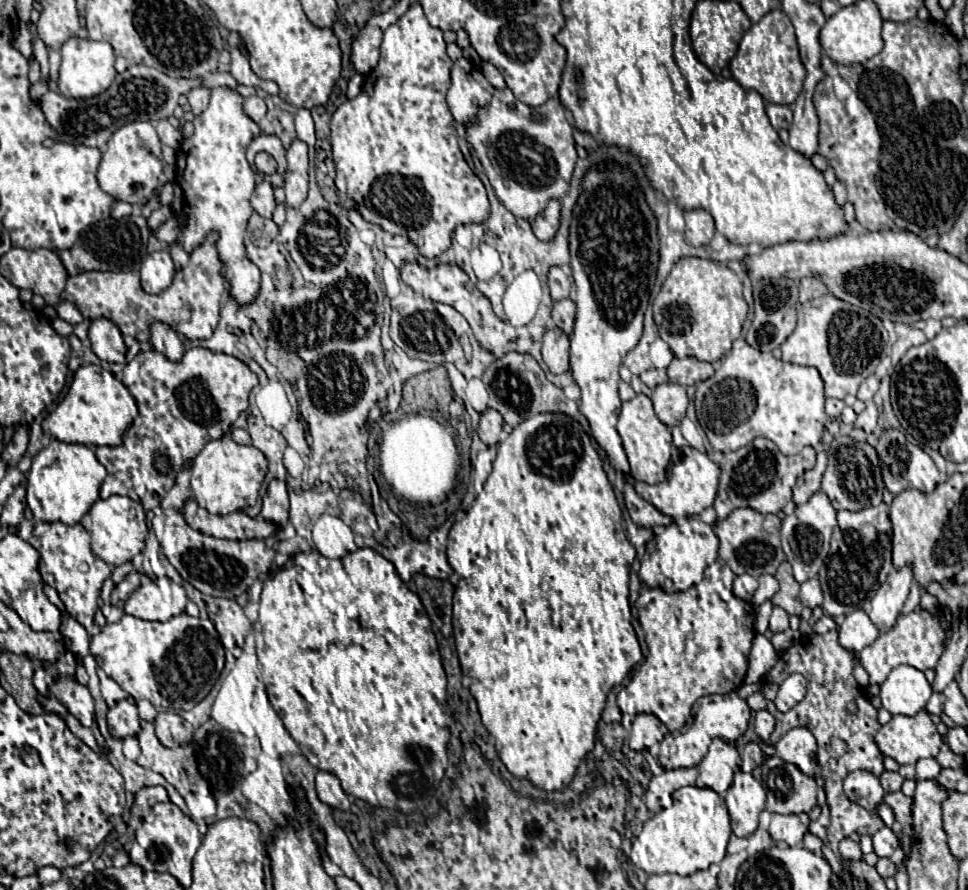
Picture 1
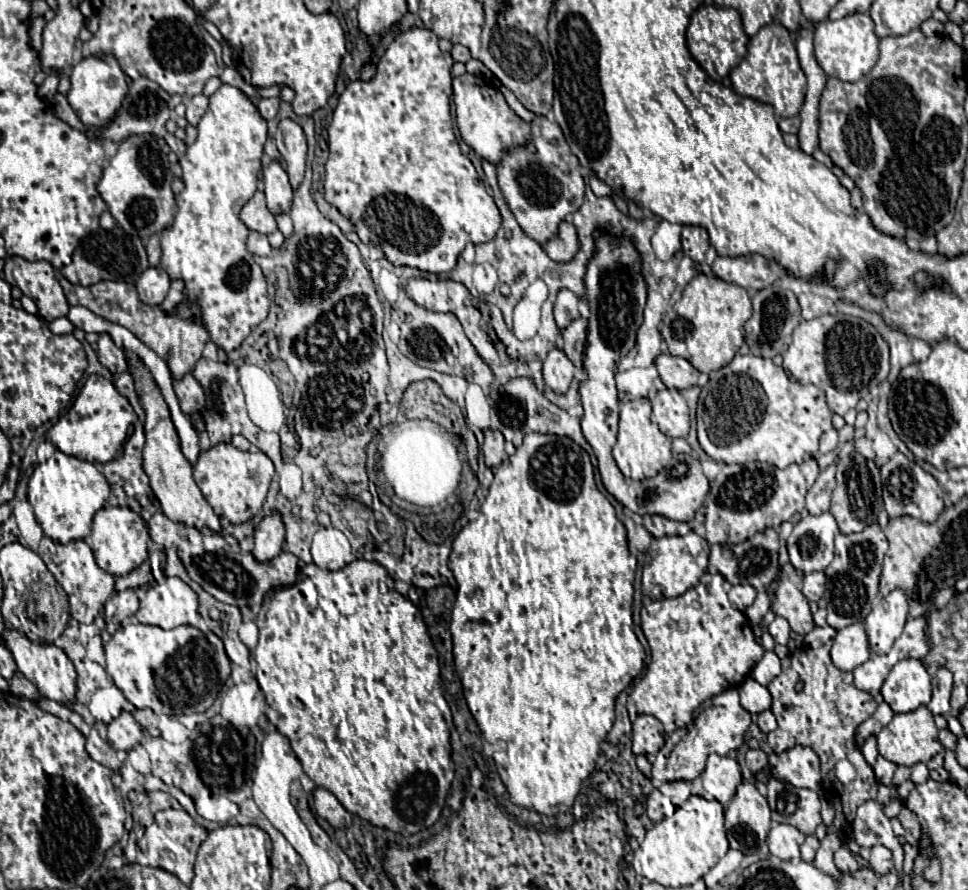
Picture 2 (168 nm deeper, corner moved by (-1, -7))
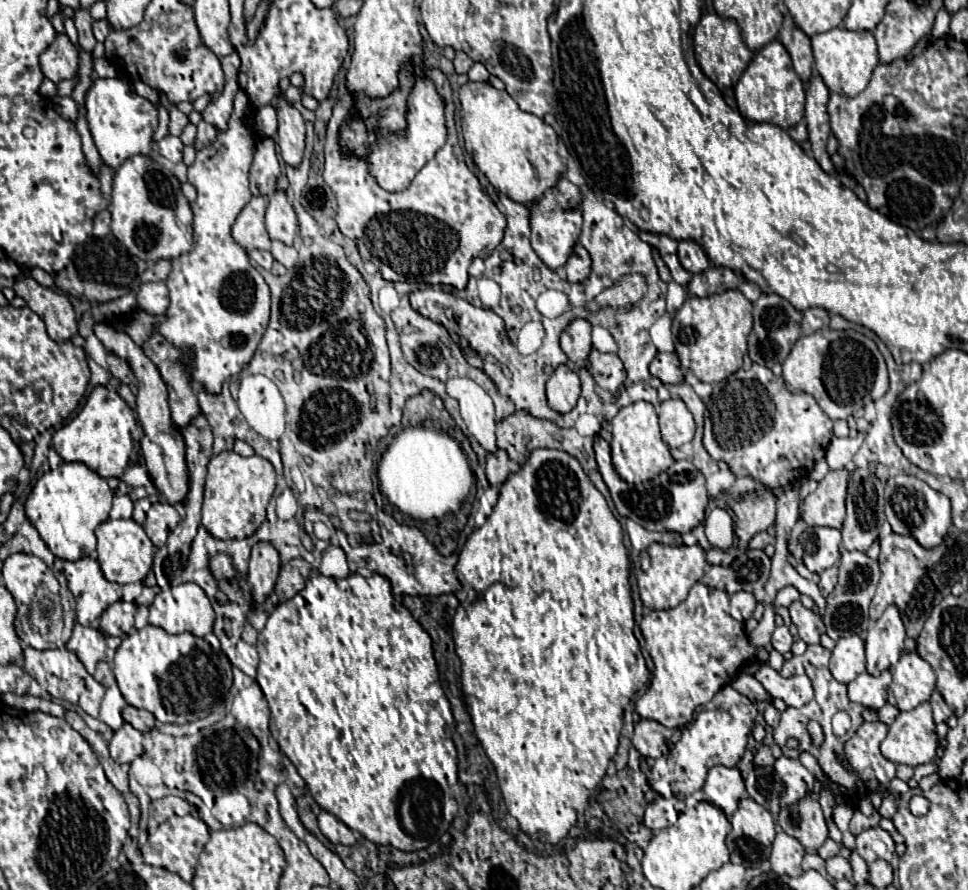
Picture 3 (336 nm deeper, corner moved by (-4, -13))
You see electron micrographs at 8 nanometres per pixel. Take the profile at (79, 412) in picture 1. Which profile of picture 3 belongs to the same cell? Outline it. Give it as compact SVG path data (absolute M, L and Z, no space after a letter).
M95 387L83 409L52 436L52 447L65 461L81 461L101 477L121 477L133 451L131 428L139 426L137 415L115 391Z

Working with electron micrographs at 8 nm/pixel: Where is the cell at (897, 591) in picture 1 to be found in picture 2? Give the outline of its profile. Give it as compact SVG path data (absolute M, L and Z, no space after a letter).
M902 589L890 591L864 619L870 649L874 653L886 653L894 641L902 635L904 623L908 619L908 601Z

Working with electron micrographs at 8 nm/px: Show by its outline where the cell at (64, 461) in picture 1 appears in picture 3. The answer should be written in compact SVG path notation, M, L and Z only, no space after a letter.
M61 463L37 481L25 501L25 515L55 557L77 561L95 551L95 527L109 519L111 499L107 481L85 463Z

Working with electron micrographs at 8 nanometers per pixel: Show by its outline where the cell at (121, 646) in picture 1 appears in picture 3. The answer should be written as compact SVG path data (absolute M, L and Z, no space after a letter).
M147 625L139 631L131 631L123 639L123 643L117 649L115 661L113 661L113 673L129 705L151 711L161 723L175 723L175 725L177 725L177 715L183 715L187 721L197 721L209 715L217 705L223 703L225 695L229 693L233 685L229 659L223 653L213 651L205 639L195 637L191 633L169 635L161 627L155 627L155 625Z

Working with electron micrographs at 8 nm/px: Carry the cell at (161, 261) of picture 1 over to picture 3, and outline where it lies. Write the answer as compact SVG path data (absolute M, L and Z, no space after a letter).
M163 281L143 283L137 291L137 305L149 315L163 315L169 307L169 291Z

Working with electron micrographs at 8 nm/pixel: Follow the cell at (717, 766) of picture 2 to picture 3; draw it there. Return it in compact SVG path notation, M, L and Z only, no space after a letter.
M723 765L709 769L703 793L707 803L723 809L723 813L731 817L737 811L737 803L741 795L745 793L745 785L743 785L743 777L739 769L735 767L729 769Z

